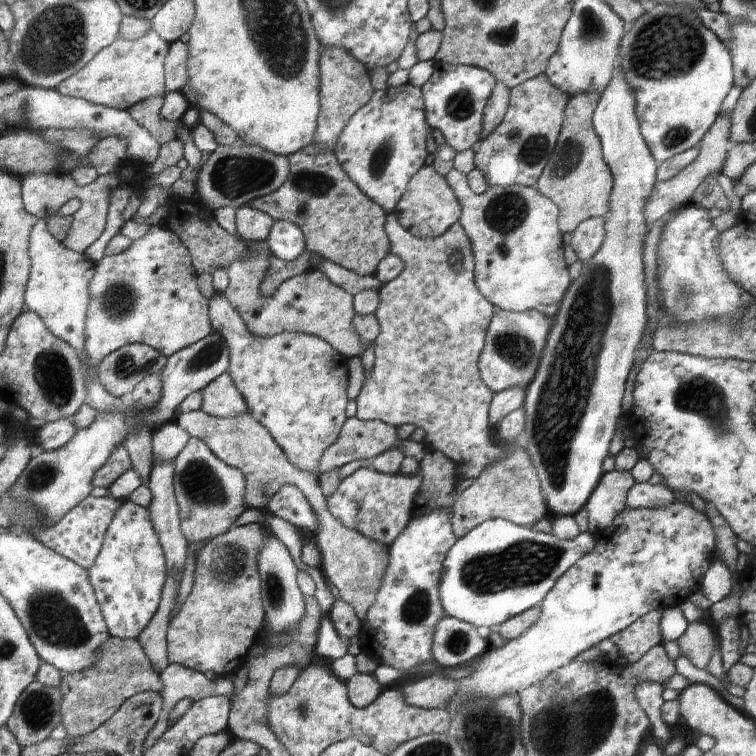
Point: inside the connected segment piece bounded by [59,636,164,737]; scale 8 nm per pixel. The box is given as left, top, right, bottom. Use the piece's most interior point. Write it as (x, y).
(89, 697)

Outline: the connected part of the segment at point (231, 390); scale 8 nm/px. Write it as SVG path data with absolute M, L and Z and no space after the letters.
M226 372L202 390L201 410L216 418L230 418L249 412L243 393Z

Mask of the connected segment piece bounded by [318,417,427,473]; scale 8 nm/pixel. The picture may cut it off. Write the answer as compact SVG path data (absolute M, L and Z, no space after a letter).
M356 417L348 418L344 423L342 434L336 439L334 444L324 451L323 458L320 459L318 473L325 473L335 468L343 467L345 464L351 463L355 460L369 460L372 461L380 452L390 450L392 446L398 446L404 450L405 456L412 456L417 461L421 461L427 450L426 446L421 442L414 442L408 439L398 438L397 428L386 424L380 420L363 421L358 420Z

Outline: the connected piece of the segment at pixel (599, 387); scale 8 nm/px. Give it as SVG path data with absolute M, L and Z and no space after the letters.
M622 56L614 72L614 78L604 90L604 96L592 117L594 131L601 141L602 155L612 171L614 187L611 193L610 217L604 222L606 234L602 246L592 258L582 262L580 276L572 282L567 294L559 303L555 314L555 326L548 336L543 362L538 374L525 391L524 412L527 415L523 441L530 460L539 472L540 484L544 484L544 496L548 496L548 508L554 515L576 514L591 498L592 492L603 478L602 462L610 454L610 442L616 432L616 422L622 414L620 404L626 390L626 380L632 370L634 352L640 344L646 328L646 290L644 290L644 264L642 244L648 234L646 206L656 184L656 163L640 132L640 120L636 116L636 97L626 74L622 70Z

